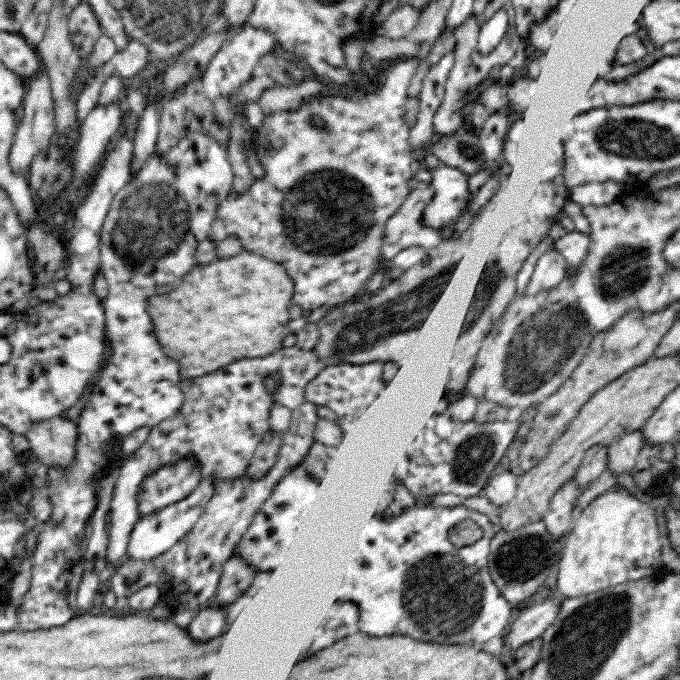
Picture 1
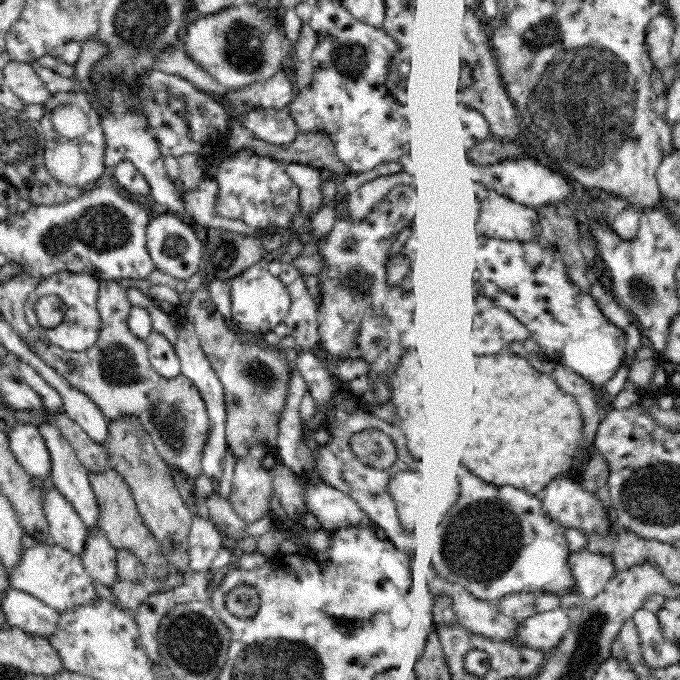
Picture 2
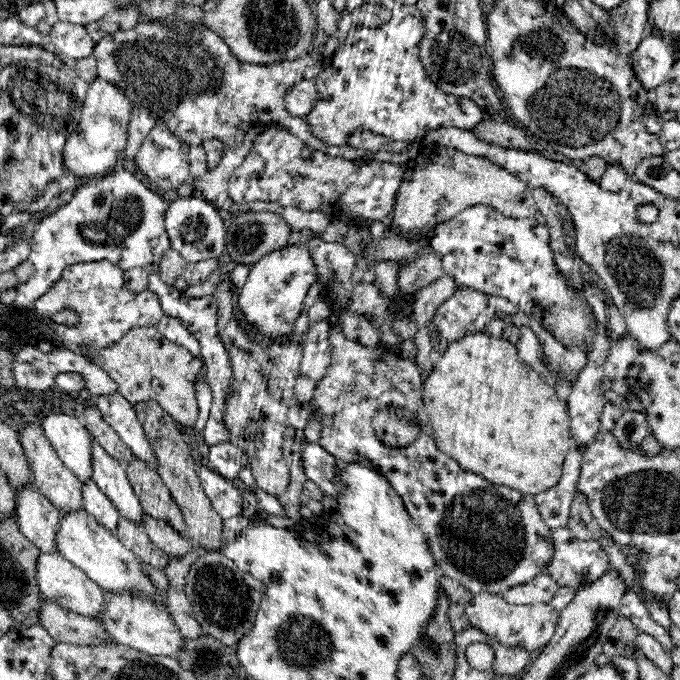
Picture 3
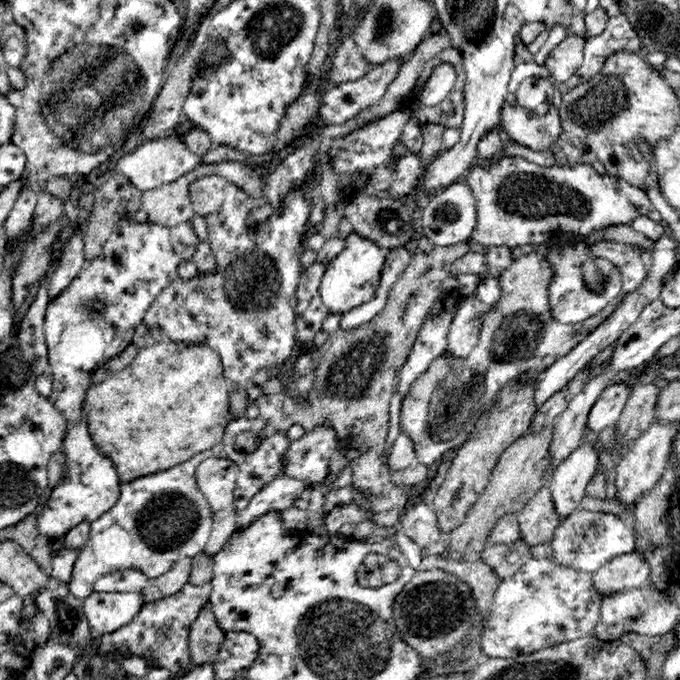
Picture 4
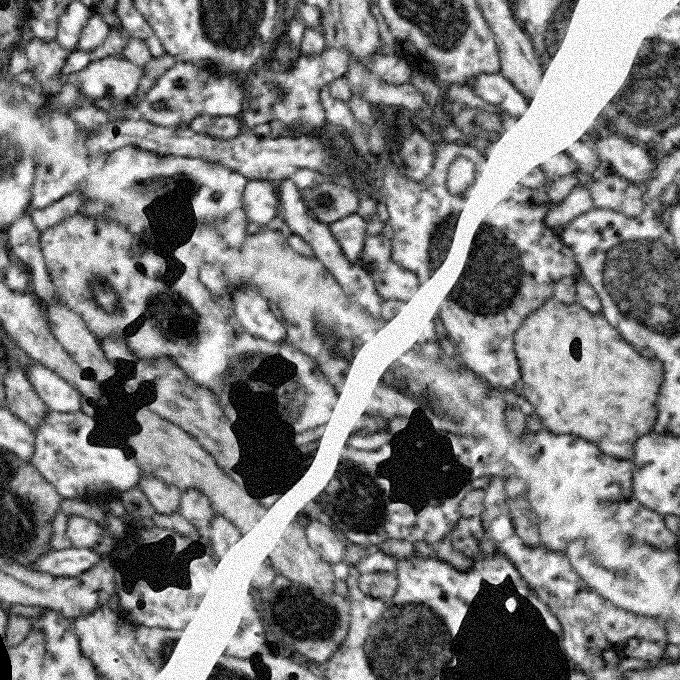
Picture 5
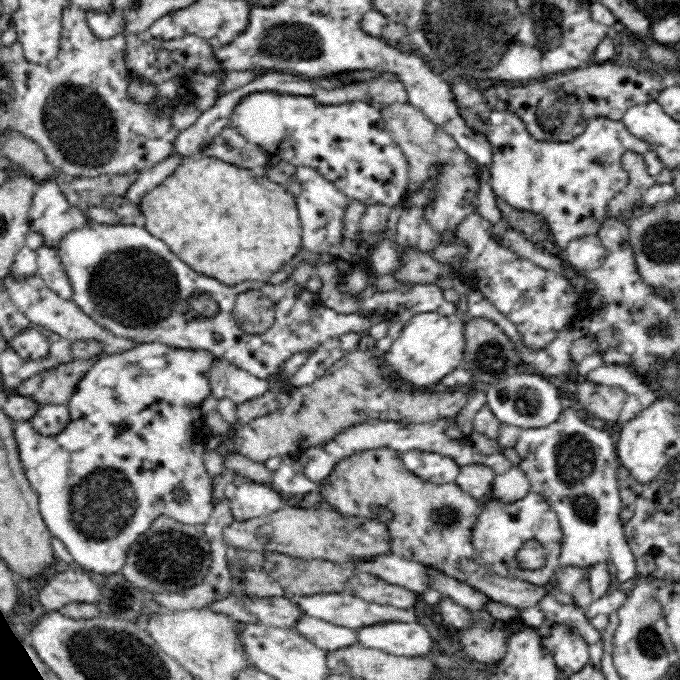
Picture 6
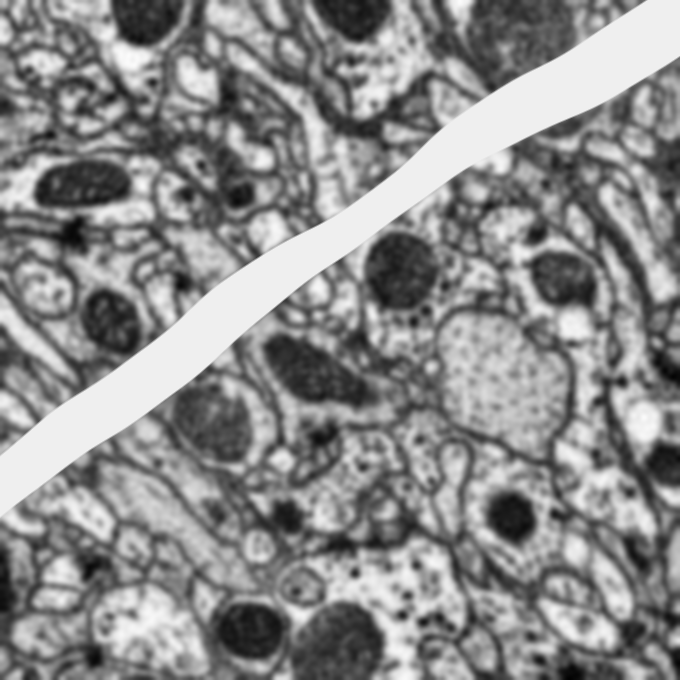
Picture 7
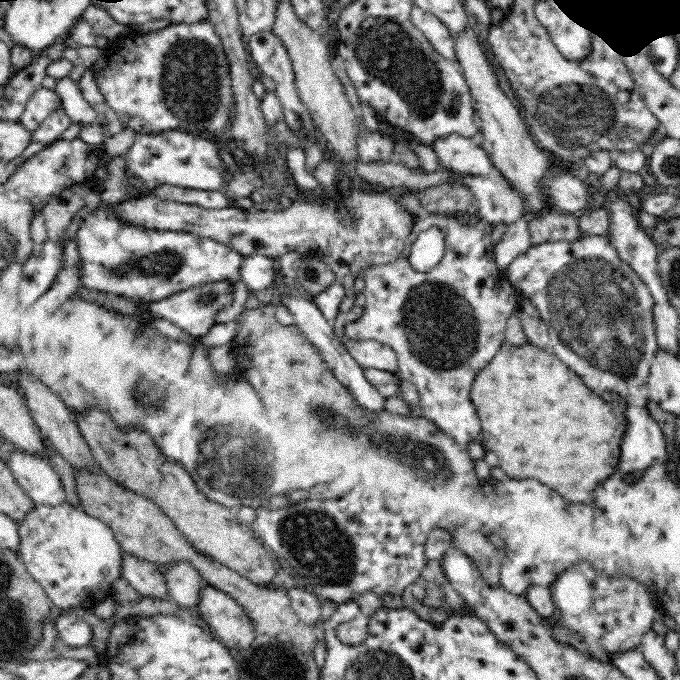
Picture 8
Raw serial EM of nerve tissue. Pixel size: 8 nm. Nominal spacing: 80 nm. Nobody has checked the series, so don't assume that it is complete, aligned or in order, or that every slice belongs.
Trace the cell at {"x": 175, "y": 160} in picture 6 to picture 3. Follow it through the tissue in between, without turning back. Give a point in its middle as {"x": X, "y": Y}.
{"x": 553, "y": 505}

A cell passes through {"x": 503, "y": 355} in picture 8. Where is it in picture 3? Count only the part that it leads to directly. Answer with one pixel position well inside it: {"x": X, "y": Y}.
{"x": 487, "y": 413}

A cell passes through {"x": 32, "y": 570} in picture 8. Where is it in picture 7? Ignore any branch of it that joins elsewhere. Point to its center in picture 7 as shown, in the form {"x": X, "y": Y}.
{"x": 49, "y": 495}

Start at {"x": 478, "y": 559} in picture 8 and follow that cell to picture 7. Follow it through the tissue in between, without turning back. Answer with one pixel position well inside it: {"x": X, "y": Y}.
{"x": 471, "y": 560}

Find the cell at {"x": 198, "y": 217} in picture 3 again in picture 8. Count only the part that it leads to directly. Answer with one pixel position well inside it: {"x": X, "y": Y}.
{"x": 258, "y": 271}

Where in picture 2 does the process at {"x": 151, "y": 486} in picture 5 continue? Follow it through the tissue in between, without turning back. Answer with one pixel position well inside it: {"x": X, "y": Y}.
{"x": 99, "y": 562}

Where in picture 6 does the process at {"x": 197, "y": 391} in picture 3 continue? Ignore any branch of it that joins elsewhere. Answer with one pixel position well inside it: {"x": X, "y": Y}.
{"x": 290, "y": 478}

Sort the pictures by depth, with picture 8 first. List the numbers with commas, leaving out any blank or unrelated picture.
8, 5, 1, 7, 4, 2, 6, 3

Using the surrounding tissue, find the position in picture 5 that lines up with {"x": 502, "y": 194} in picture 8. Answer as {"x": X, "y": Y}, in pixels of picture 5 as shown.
{"x": 569, "y": 156}

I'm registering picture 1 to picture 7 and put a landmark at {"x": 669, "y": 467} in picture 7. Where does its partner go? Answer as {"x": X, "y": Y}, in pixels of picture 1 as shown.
{"x": 64, "y": 385}

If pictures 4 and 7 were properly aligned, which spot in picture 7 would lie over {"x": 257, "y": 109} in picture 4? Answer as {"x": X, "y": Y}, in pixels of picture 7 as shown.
{"x": 363, "y": 83}

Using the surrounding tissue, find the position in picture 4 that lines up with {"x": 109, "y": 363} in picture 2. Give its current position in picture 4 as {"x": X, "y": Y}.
{"x": 528, "y": 337}

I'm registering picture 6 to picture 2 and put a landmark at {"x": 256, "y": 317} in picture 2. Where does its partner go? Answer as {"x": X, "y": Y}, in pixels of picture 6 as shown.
{"x": 416, "y": 349}

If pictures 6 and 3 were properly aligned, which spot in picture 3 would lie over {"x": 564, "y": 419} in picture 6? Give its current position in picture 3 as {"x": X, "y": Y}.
{"x": 166, "y": 202}

